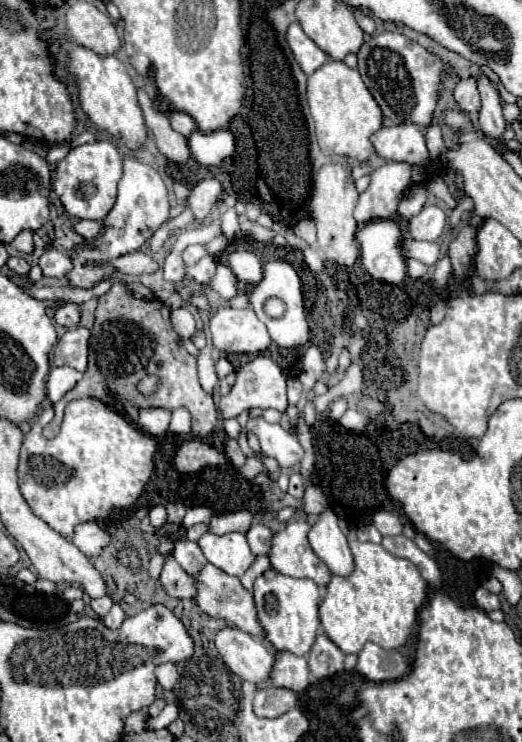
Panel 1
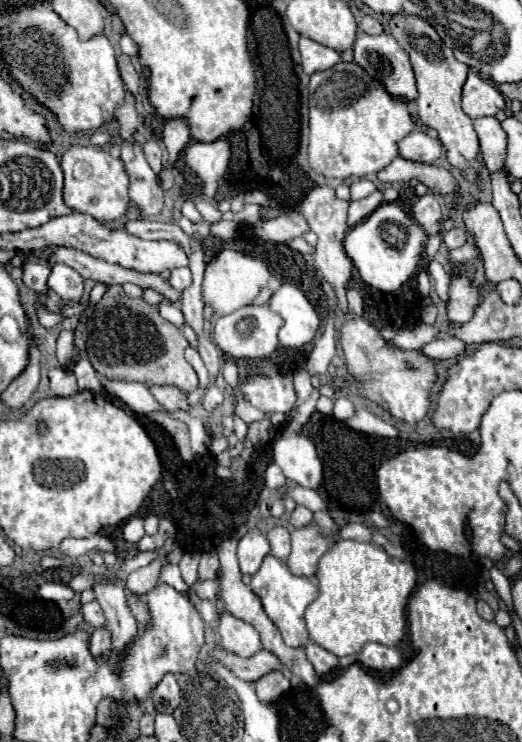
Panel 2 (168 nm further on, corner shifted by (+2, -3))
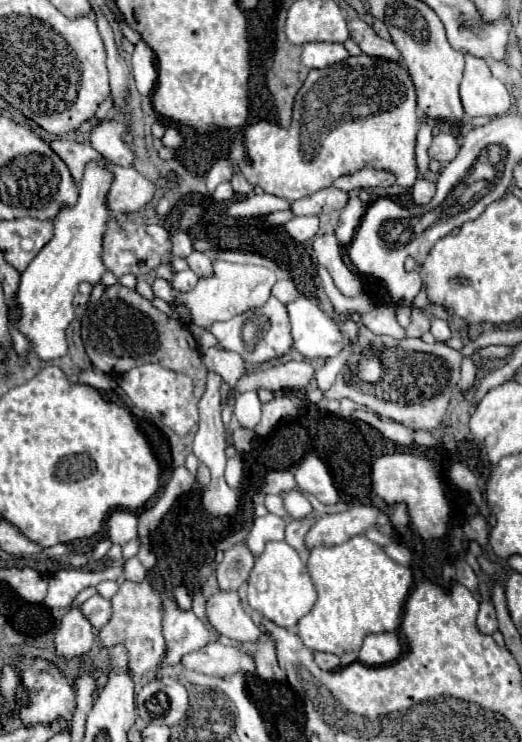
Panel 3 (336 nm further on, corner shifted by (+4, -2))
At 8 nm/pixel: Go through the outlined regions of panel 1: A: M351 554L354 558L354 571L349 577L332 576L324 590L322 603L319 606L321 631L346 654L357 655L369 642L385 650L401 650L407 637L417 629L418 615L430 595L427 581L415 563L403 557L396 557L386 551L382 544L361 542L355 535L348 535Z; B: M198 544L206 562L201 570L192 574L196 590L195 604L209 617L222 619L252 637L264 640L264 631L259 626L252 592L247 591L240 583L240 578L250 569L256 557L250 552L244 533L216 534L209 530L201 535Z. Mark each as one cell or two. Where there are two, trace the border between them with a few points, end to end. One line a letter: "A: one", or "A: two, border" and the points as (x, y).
A: one
B: two, border (206, 562), (211, 562), (222, 571), (239, 578)

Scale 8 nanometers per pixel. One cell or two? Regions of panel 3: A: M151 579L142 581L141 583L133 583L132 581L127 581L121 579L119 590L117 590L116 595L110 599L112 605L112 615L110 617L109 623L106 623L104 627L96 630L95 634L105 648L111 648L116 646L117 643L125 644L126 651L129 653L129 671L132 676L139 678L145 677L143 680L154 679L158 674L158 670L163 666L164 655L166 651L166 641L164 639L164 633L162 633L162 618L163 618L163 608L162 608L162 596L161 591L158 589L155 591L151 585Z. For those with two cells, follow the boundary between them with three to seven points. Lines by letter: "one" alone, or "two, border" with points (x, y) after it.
A: one

